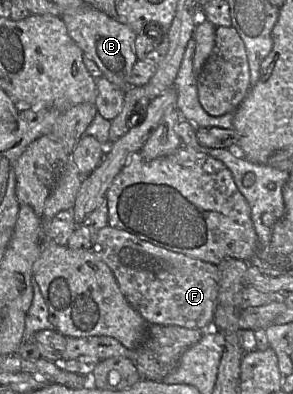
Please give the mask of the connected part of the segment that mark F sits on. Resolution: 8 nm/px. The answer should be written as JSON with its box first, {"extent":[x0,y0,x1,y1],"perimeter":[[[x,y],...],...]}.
{"extent":[90,225,220,332],"perimeter":[[[109,225],[97,233],[90,250],[112,270],[126,301],[148,324],[176,325],[207,332],[209,326],[214,323],[220,285],[217,265],[156,246],[139,239],[134,234]]]}

